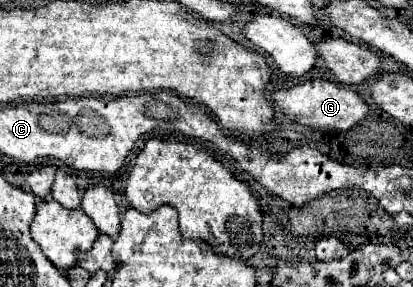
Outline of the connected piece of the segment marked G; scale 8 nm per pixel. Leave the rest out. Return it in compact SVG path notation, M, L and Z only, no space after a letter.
M312 79L302 85L296 85L292 89L276 91L274 101L278 103L280 111L288 119L294 119L302 125L310 125L310 127L322 129L322 131L348 131L348 129L356 127L370 111L368 103L354 89L338 87L336 83L332 83L328 79Z

